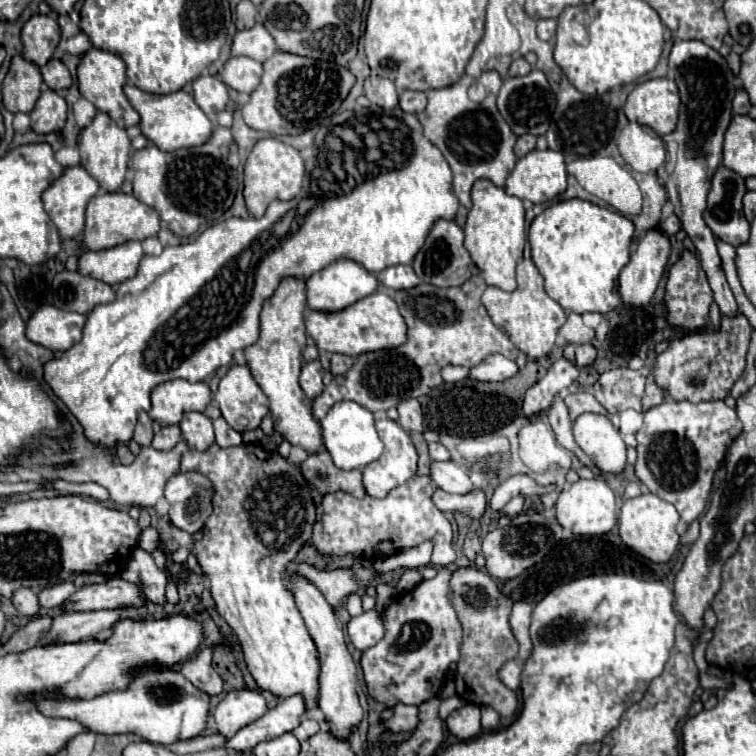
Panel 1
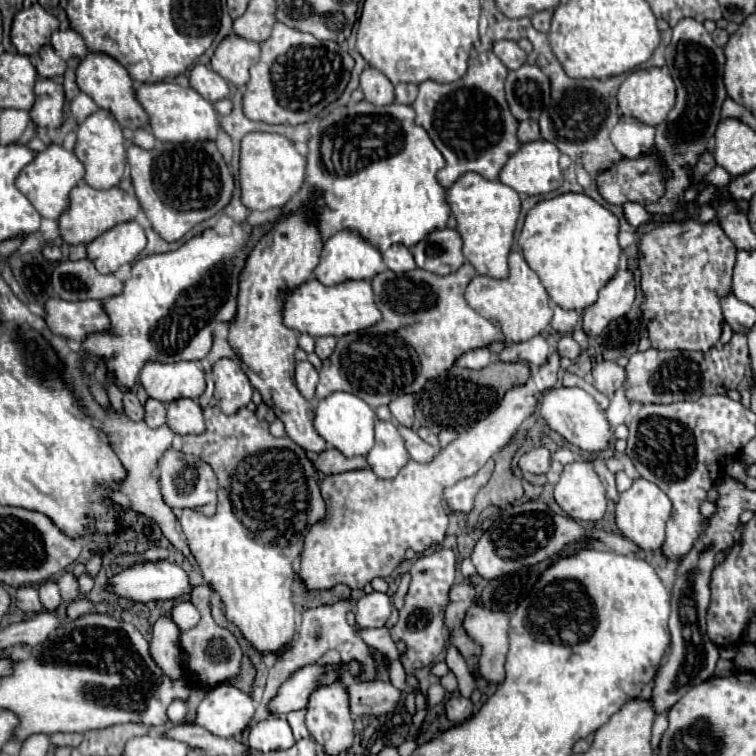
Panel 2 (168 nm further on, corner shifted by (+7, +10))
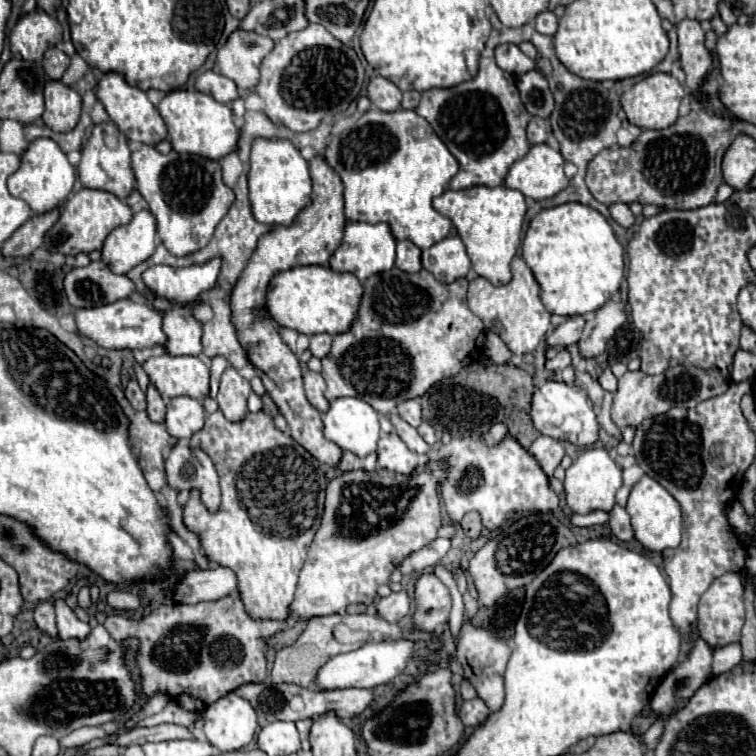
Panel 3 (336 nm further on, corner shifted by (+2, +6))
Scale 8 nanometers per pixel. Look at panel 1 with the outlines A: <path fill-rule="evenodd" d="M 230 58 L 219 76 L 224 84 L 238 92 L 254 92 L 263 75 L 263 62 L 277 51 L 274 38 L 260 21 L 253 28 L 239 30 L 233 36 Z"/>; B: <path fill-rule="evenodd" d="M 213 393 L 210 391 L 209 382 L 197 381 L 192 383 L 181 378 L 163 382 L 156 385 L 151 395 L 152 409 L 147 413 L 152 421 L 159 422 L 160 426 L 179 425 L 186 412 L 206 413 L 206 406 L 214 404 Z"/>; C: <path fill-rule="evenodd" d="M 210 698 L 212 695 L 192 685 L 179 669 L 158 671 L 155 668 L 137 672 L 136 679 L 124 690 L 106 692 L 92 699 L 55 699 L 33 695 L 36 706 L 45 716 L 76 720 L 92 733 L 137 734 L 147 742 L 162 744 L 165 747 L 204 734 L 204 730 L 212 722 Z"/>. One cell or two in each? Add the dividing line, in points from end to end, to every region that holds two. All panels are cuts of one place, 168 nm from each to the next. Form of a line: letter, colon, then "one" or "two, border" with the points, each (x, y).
A: two, border (236, 56), (246, 55), (262, 63)
B: one
C: one

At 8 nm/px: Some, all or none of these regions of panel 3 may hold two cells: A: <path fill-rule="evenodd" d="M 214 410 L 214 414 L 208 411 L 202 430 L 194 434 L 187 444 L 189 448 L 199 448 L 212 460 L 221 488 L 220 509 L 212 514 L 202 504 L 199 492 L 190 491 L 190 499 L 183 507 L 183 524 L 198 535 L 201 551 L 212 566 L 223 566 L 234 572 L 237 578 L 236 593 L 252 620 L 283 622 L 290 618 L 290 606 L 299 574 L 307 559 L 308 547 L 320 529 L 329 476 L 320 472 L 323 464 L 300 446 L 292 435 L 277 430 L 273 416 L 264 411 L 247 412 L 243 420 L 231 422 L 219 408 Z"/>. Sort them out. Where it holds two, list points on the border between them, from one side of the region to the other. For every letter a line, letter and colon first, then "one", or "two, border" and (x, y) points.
A: one

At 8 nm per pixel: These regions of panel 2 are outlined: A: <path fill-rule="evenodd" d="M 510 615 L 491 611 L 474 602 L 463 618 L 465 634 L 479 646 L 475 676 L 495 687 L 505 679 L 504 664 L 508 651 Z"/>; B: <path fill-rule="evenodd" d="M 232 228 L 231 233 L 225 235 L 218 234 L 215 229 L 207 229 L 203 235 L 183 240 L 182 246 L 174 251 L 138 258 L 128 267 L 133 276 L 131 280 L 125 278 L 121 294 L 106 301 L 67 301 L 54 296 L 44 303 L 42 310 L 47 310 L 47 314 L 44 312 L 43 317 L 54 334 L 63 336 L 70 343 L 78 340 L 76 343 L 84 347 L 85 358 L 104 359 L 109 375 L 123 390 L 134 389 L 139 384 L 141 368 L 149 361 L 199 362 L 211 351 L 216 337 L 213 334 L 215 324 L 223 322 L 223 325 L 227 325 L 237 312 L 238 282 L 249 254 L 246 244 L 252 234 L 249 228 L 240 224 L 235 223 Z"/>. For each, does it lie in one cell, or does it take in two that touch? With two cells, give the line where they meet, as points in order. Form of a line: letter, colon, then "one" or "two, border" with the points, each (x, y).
A: one
B: two, border (104, 301), (104, 309), (110, 319), (111, 328), (107, 331), (92, 333), (81, 344)

